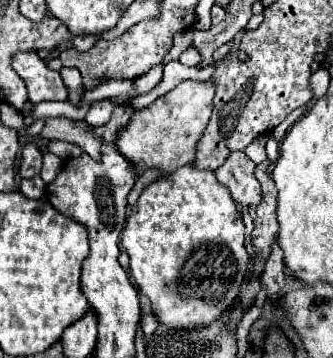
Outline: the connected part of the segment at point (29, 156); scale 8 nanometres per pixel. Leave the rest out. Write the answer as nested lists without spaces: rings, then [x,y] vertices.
[[[28,144],[24,150],[22,150],[22,158],[20,158],[20,168],[18,168],[18,174],[22,178],[34,178],[38,176],[42,170],[42,154],[38,150],[36,144]]]

